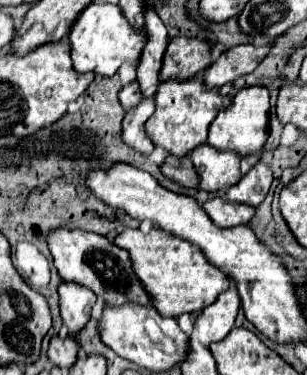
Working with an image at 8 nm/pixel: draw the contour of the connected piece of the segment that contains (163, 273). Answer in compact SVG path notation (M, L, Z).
M124 229L116 239L114 239L114 245L118 245L120 249L126 249L128 255L132 257L132 271L136 273L136 277L140 277L140 283L144 285L146 293L150 295L150 301L152 301L152 307L164 315L164 317L178 317L182 313L194 313L194 311L200 311L208 305L212 305L216 301L216 297L228 289L230 281L228 277L224 275L224 271L216 269L206 257L204 253L200 253L200 247L180 239L180 237L174 237L174 235L168 235L164 233L162 229L152 229L150 233L142 233L140 229Z

